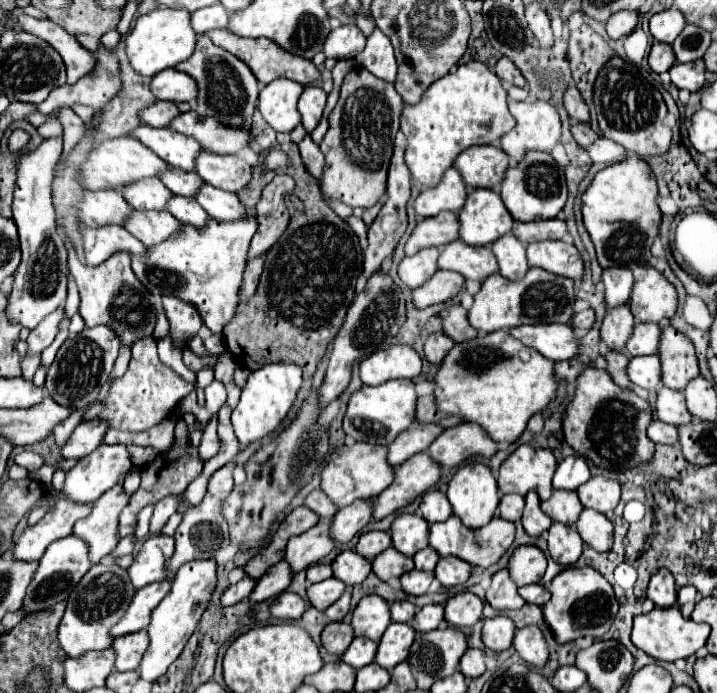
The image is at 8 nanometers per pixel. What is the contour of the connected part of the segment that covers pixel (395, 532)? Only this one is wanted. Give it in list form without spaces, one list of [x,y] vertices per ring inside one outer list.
[[[416,513],[398,515],[392,523],[390,533],[394,547],[406,557],[414,557],[428,545],[428,523]]]

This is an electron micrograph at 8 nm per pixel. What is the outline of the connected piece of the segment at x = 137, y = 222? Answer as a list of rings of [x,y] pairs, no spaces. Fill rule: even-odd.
[[[132,211],[124,221],[124,229],[146,247],[166,241],[170,235],[178,233],[180,227],[182,223],[168,211]]]

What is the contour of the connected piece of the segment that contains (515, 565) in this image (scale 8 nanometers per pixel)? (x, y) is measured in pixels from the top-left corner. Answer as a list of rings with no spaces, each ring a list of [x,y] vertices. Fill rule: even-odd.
[[[522,545],[514,549],[508,569],[518,587],[540,583],[546,571],[546,555],[534,545]]]

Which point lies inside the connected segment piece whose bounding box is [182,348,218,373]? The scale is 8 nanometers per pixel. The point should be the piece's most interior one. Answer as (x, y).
(195, 363)

